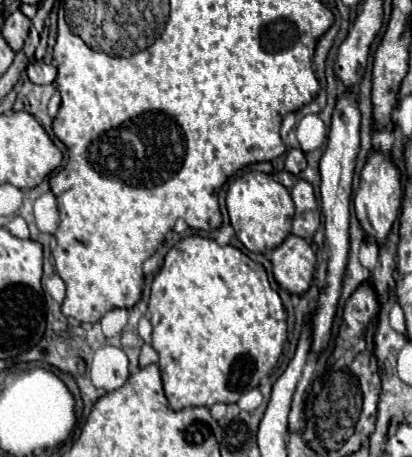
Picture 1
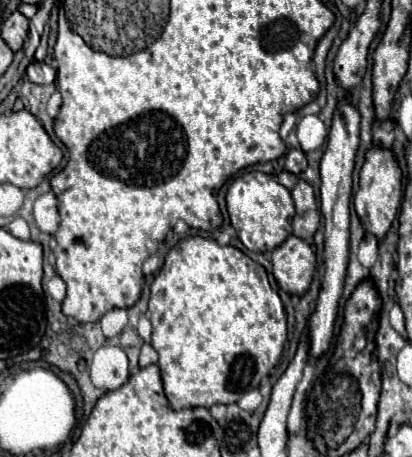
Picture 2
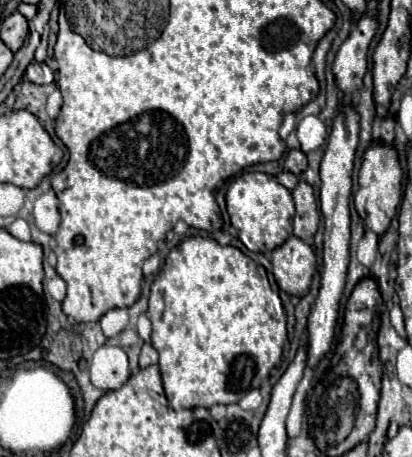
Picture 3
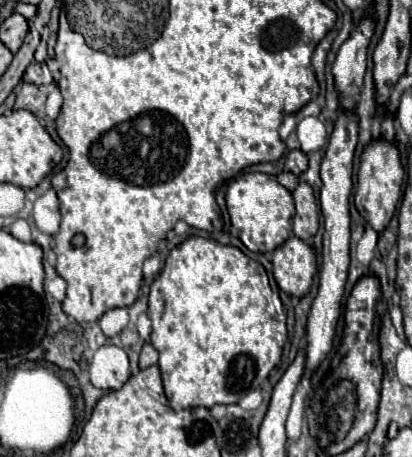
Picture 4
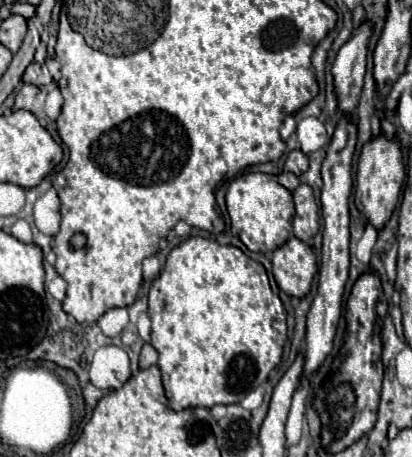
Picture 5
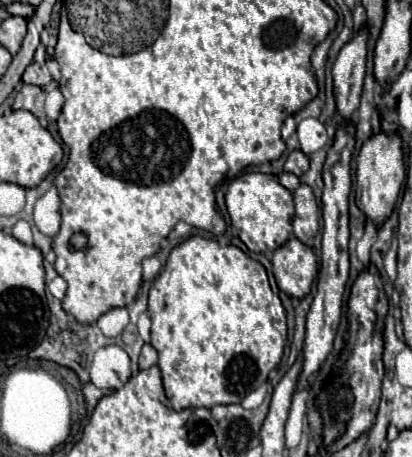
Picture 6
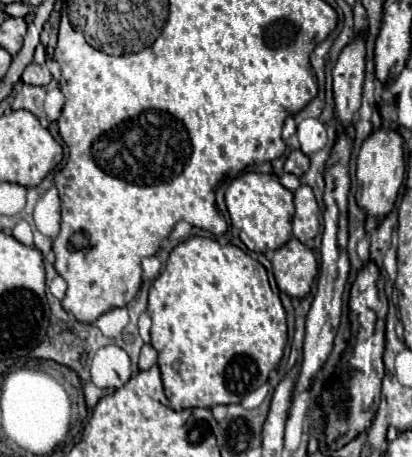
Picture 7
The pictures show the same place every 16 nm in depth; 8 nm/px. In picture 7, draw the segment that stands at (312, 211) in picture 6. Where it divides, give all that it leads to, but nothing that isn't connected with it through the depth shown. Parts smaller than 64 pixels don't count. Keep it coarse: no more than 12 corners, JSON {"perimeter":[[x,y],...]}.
{"perimeter":[[310,186],[294,192],[294,238],[302,244],[320,230],[318,202]]}

